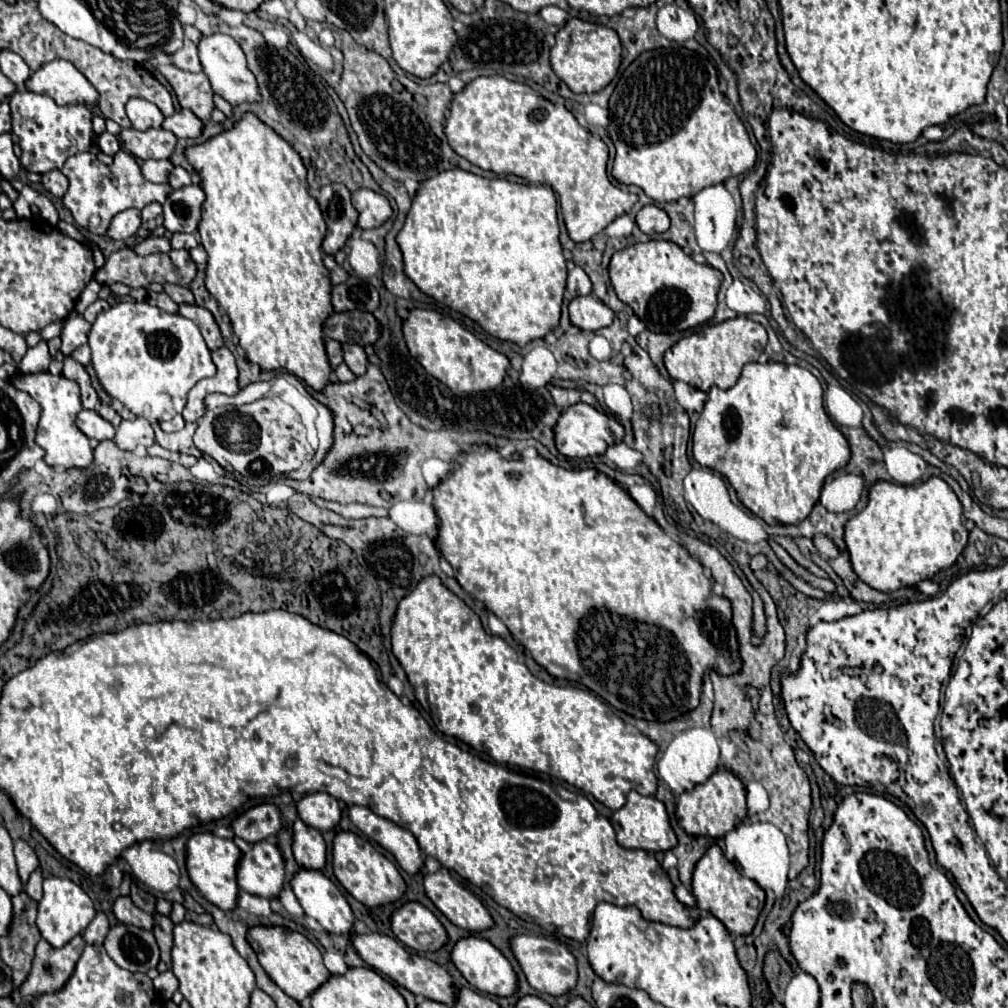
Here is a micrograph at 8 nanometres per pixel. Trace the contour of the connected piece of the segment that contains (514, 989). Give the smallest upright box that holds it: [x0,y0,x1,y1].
[451,936,519,998]

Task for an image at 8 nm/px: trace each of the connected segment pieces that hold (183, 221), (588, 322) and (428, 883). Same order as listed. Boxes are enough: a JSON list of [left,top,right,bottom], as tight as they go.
[[163,184,205,232],[569,294,613,332],[425,868,495,932]]

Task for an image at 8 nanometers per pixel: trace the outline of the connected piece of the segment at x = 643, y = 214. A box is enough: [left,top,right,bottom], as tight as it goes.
[635,204,669,236]

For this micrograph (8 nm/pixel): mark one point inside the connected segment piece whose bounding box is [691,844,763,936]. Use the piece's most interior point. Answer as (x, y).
(718, 888)

